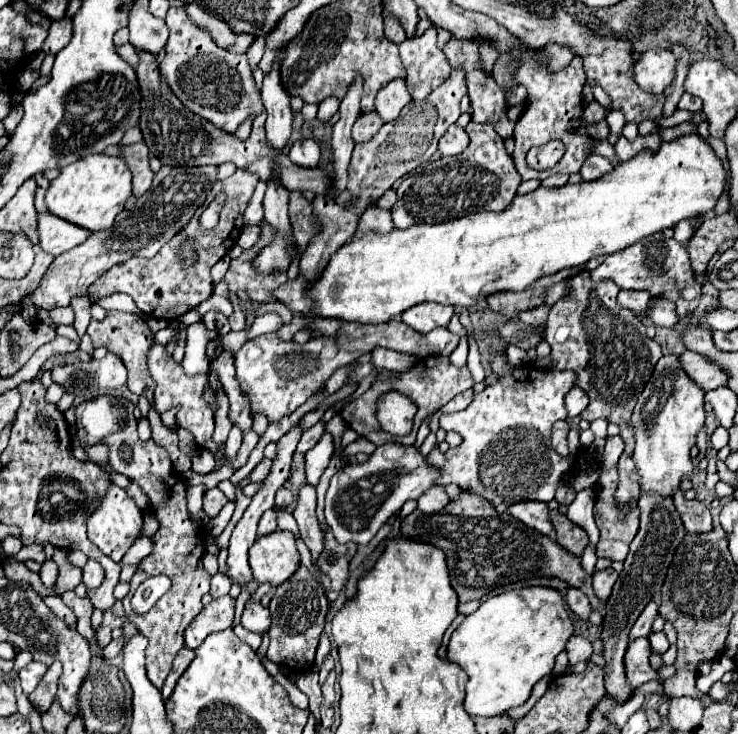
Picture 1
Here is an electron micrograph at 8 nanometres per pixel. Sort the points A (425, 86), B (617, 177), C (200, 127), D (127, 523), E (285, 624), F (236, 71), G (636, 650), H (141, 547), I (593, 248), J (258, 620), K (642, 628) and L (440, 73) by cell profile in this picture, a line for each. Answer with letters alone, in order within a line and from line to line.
A L
B I
C
D
E
F
G
H
J
K

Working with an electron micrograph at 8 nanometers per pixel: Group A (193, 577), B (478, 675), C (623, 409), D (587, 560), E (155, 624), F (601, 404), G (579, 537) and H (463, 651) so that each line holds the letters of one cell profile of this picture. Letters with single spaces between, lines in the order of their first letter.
A E
B H
C F
D
G

